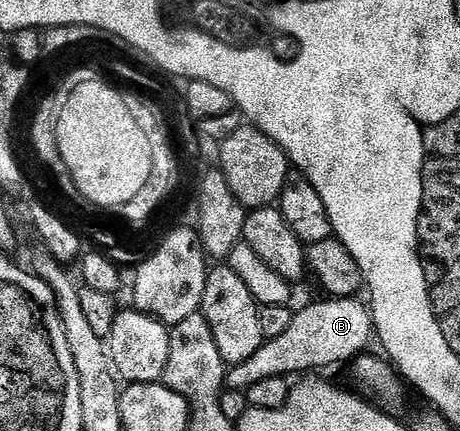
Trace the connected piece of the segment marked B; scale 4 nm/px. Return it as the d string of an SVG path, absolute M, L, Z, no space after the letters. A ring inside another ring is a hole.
M322 298L319 304L310 304L307 308L298 308L292 318L292 326L280 338L272 338L262 343L260 350L248 358L248 362L233 365L226 374L226 388L231 392L245 392L246 389L256 386L264 378L297 377L299 374L314 374L317 368L330 368L333 364L349 365L355 356L363 355L375 339L374 318L365 303L361 304L358 298Z

